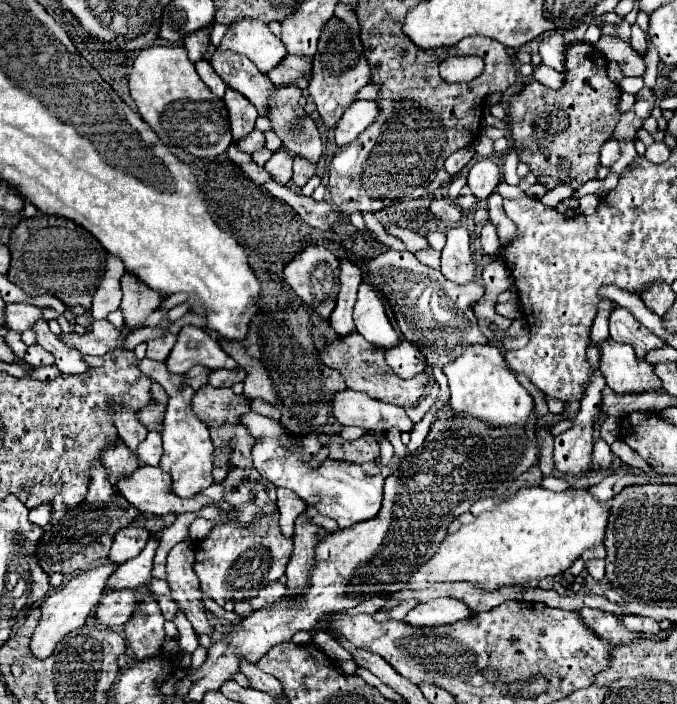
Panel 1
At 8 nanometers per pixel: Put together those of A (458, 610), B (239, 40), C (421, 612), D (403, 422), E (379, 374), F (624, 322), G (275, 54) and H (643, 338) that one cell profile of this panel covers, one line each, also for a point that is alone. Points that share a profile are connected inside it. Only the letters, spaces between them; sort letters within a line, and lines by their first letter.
A C
B G
D
E
F H

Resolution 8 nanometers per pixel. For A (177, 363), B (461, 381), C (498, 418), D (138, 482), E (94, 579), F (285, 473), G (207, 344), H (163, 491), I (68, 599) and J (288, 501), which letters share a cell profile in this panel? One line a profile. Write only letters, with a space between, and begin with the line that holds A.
A G
B C
D H
E I
F
J

